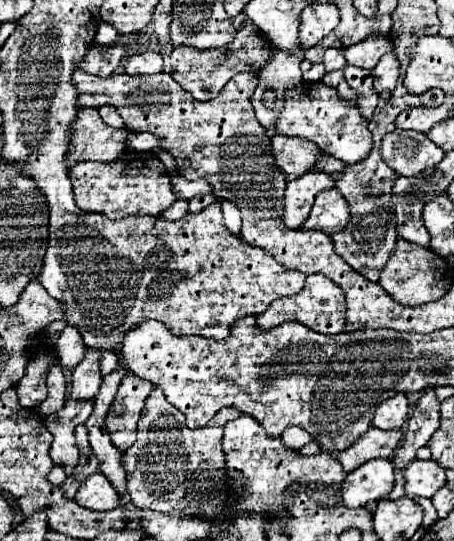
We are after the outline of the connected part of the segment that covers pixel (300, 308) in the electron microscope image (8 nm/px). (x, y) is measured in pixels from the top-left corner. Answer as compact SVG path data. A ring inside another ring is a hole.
M312 274L312 276L306 278L306 284L304 284L300 294L278 298L268 306L268 310L264 310L262 314L256 316L256 324L262 330L270 330L270 328L274 328L282 322L290 322L290 320L300 322L300 324L304 324L304 326L312 328L314 332L320 332L320 334L340 334L340 332L344 332L344 324L346 324L344 292L330 278L320 276L320 274Z

